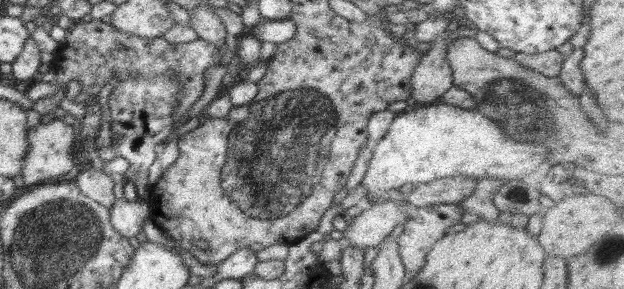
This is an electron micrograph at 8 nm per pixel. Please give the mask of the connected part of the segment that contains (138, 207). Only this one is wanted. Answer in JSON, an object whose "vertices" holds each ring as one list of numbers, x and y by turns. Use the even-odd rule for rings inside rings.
{"vertices":[[119,198,109,209,112,227,126,239,136,237,143,229,143,223,149,218,147,202,128,201]]}

